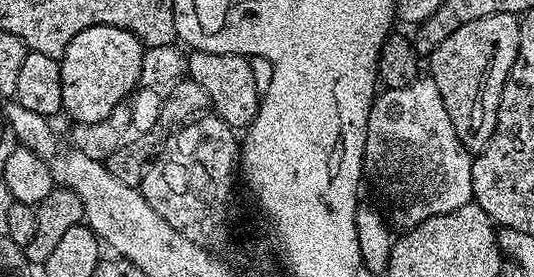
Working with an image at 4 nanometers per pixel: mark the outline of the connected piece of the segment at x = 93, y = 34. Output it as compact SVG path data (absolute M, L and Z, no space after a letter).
M95 25L91 29L83 29L75 37L71 37L71 45L61 54L61 76L63 77L63 105L62 112L70 115L77 125L98 123L106 119L115 109L115 105L126 102L133 91L141 82L141 66L146 48L127 29Z

